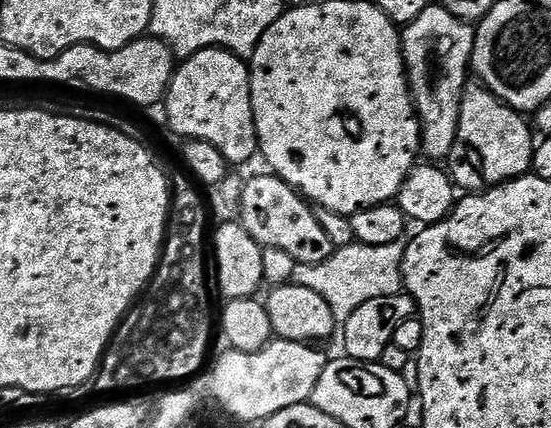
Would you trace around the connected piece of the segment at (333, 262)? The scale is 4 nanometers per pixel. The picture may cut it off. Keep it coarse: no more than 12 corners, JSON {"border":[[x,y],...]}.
{"border":[[405,243],[334,250],[298,263],[338,321],[403,291]]}

